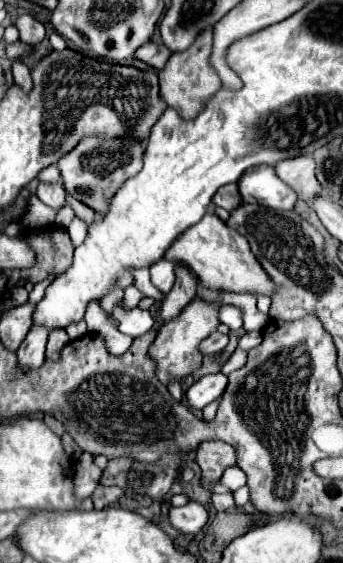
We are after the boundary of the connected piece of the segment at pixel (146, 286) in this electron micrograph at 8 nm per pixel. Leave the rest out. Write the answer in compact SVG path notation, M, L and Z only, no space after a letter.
M134 268L134 270L130 270L132 272L132 276L134 276L134 284L146 294L146 296L150 296L150 298L154 298L154 300L160 300L162 298L162 294L152 286L152 282L150 282L150 276L148 276L148 268Z

